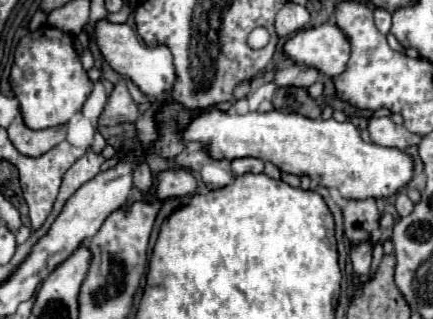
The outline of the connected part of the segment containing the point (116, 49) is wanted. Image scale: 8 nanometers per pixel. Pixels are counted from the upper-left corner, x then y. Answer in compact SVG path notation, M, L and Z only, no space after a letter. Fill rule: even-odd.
M107 18L99 20L95 24L95 42L97 42L97 48L99 48L101 56L105 58L105 62L117 74L129 76L143 94L157 98L163 92L167 92L171 88L171 84L175 82L175 68L173 68L171 52L165 46L155 46L155 48L145 46L139 40L139 36L131 30L129 24L115 24L115 22L109 22Z

